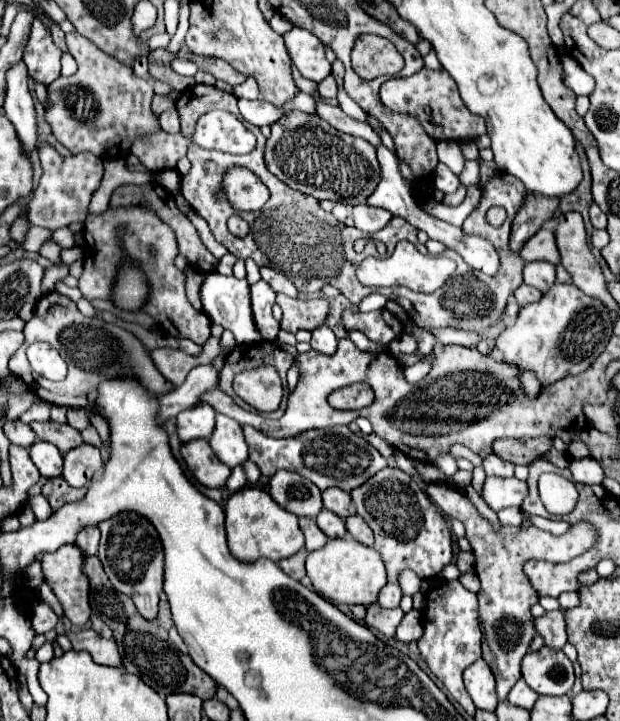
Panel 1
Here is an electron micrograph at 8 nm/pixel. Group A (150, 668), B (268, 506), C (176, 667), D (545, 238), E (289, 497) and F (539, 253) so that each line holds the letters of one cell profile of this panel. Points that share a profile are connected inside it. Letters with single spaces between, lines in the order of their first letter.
A C
B
D F
E

